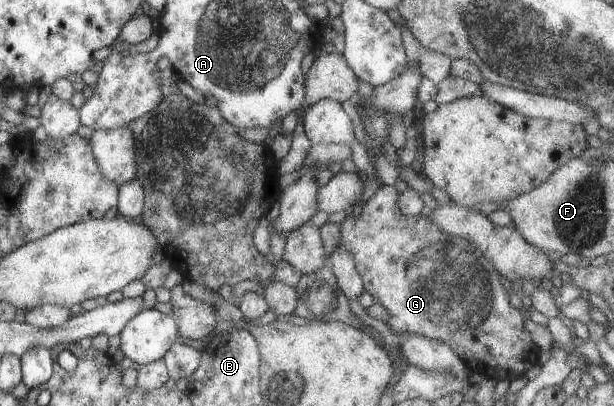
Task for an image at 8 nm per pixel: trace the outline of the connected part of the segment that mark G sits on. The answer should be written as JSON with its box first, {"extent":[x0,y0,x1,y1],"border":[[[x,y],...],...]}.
{"extent":[338,184,538,384],"border":[[[381,184],[367,203],[361,205],[362,213],[360,216],[357,218],[349,216],[339,226],[338,245],[346,247],[352,253],[355,269],[360,275],[363,290],[371,294],[376,304],[383,306],[388,311],[389,319],[385,320],[384,324],[390,328],[392,334],[397,338],[414,333],[447,344],[452,349],[452,352],[463,360],[470,372],[479,372],[485,378],[494,379],[496,382],[506,379],[509,383],[517,384],[522,379],[526,370],[532,367],[538,360],[538,350],[532,343],[528,331],[524,329],[525,313],[522,310],[510,306],[508,303],[509,292],[505,291],[502,287],[498,281],[498,278],[500,278],[499,274],[482,252],[467,240],[443,233],[422,214],[412,216],[403,215],[395,205],[398,195],[399,193],[394,186]]]}

